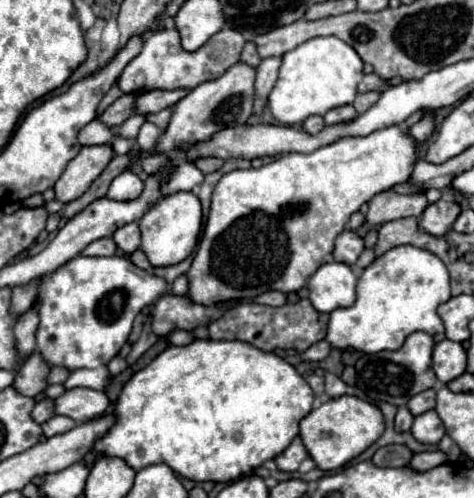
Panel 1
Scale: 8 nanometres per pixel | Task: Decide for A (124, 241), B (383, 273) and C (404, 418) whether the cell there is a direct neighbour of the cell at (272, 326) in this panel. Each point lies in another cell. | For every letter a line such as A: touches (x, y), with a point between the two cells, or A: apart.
A: apart
B: touches (326, 326)
C: apart

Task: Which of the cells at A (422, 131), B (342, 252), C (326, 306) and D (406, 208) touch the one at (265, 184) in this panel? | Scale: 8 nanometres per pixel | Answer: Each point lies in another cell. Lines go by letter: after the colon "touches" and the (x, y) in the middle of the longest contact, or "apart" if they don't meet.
A: touches (411, 137)
B: touches (334, 242)
C: touches (314, 272)
D: touches (379, 192)

